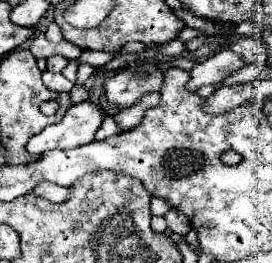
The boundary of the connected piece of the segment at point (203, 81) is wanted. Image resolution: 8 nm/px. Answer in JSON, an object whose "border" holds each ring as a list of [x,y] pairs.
{"border":[[[219,49],[211,57],[207,57],[203,63],[197,63],[191,69],[191,79],[187,83],[187,89],[195,91],[201,85],[217,85],[231,73],[239,71],[243,65],[247,63],[243,61],[241,55],[233,53],[231,49]]]}

